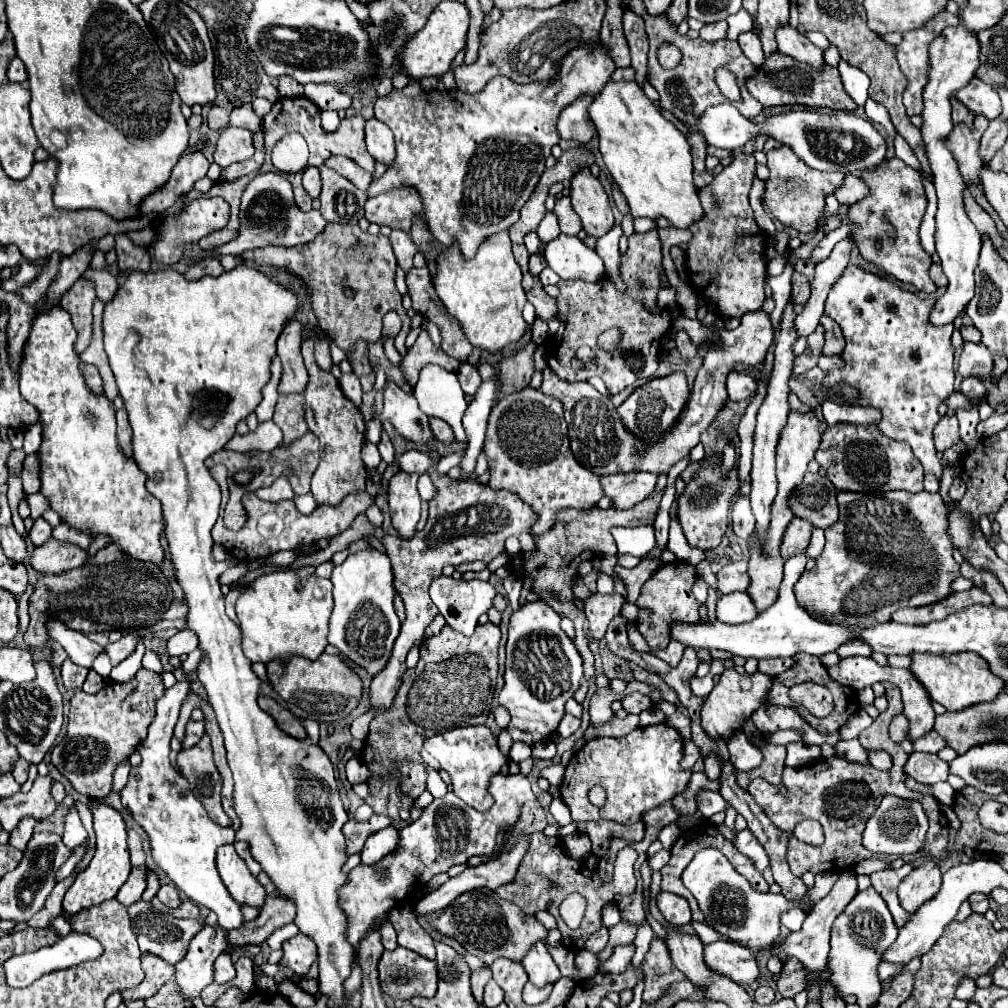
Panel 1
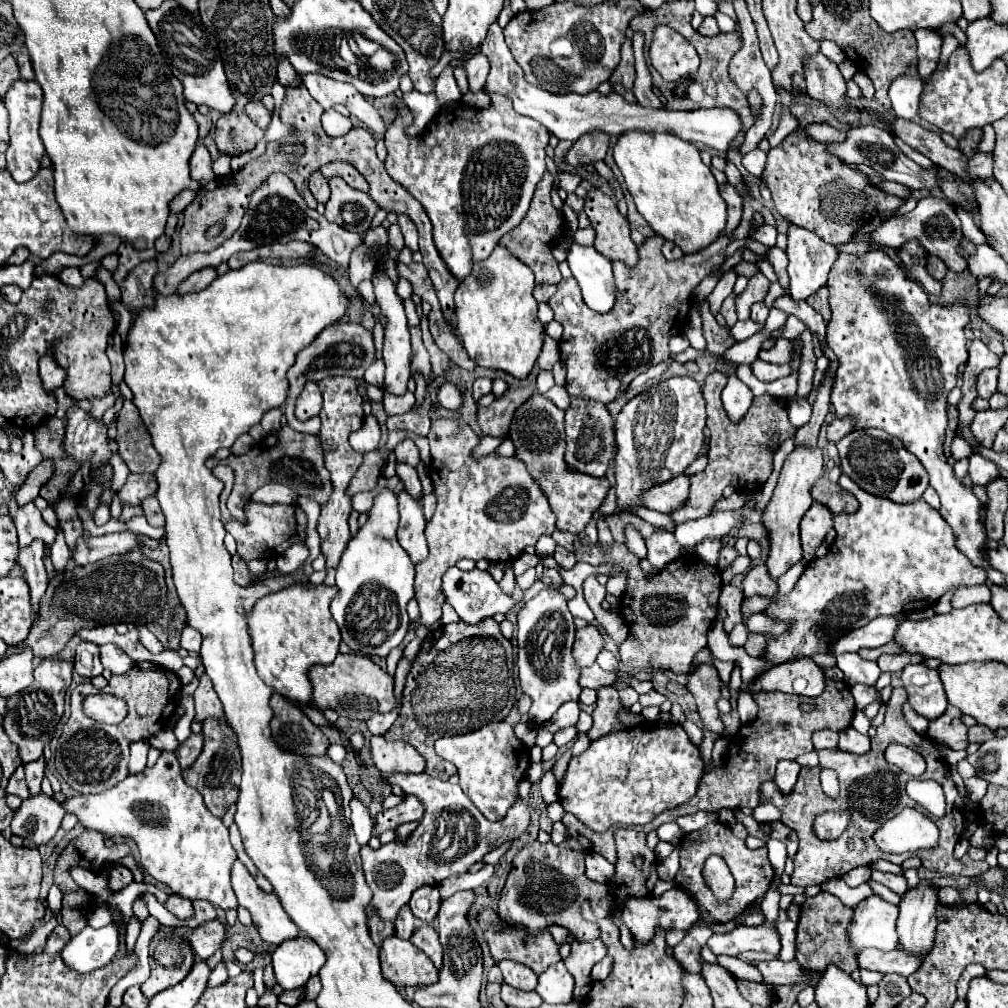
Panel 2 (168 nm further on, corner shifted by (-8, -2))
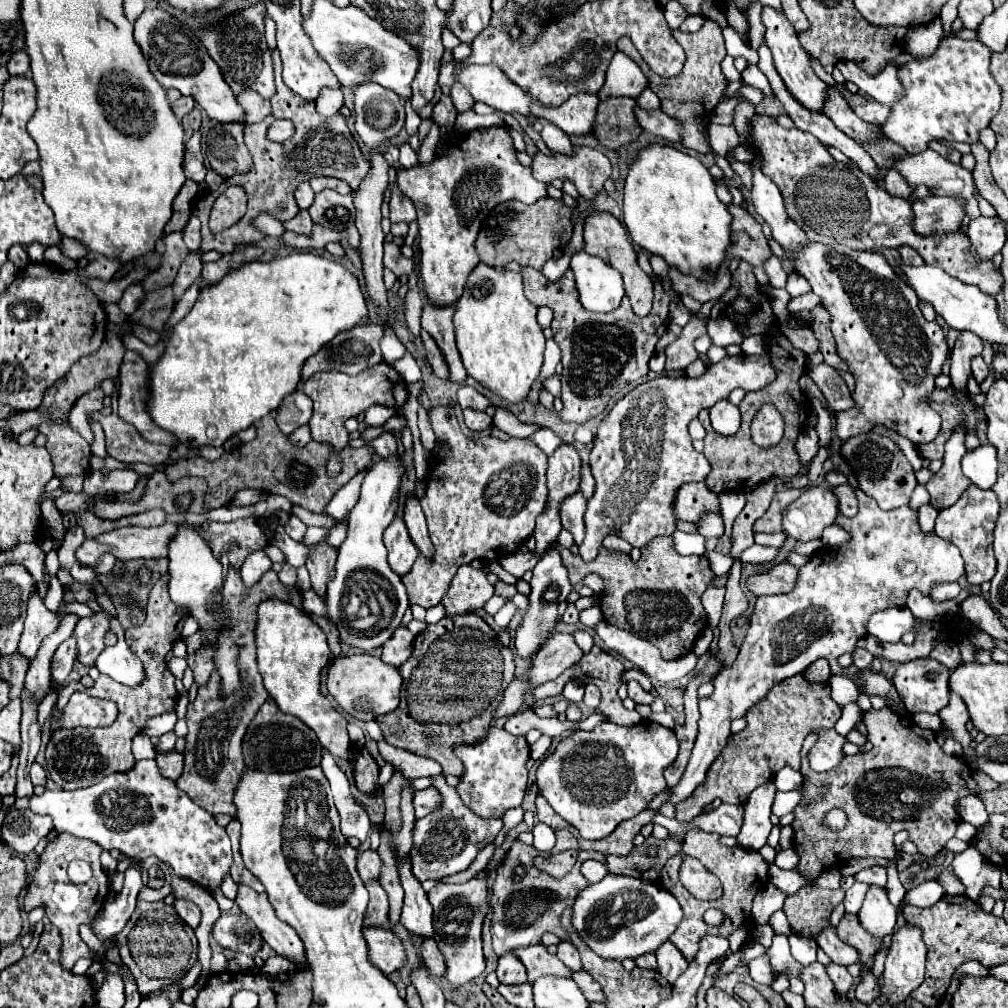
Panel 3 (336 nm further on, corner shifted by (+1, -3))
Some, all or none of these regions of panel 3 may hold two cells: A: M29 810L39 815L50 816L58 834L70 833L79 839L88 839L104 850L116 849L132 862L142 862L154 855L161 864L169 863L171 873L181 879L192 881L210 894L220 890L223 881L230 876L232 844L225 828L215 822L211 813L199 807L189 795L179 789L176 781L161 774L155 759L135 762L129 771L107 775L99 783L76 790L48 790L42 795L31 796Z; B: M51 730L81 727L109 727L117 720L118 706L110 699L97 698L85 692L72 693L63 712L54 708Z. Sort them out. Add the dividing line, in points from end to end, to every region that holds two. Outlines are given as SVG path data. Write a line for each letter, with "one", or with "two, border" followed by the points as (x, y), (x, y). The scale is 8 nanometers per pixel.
A: one
B: one

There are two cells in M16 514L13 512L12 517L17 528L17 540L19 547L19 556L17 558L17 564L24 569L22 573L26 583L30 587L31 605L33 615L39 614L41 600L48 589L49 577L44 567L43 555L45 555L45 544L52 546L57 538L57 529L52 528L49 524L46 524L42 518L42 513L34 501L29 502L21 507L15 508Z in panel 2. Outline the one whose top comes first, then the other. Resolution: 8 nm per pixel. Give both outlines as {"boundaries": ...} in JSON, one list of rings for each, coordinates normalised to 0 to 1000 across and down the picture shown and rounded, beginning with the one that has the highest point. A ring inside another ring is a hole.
{"boundaries":[[[[34,497],[21,503],[15,504],[12,513],[17,524],[17,536],[19,545],[24,545],[31,538],[40,535],[45,540],[52,542],[57,534],[57,525],[46,520],[42,514],[42,509]]],[[[36,535],[24,545],[19,545],[17,554],[17,560],[24,564],[23,573],[30,582],[32,606],[35,611],[39,609],[41,595],[49,578],[43,558],[44,542],[44,537]]]]}

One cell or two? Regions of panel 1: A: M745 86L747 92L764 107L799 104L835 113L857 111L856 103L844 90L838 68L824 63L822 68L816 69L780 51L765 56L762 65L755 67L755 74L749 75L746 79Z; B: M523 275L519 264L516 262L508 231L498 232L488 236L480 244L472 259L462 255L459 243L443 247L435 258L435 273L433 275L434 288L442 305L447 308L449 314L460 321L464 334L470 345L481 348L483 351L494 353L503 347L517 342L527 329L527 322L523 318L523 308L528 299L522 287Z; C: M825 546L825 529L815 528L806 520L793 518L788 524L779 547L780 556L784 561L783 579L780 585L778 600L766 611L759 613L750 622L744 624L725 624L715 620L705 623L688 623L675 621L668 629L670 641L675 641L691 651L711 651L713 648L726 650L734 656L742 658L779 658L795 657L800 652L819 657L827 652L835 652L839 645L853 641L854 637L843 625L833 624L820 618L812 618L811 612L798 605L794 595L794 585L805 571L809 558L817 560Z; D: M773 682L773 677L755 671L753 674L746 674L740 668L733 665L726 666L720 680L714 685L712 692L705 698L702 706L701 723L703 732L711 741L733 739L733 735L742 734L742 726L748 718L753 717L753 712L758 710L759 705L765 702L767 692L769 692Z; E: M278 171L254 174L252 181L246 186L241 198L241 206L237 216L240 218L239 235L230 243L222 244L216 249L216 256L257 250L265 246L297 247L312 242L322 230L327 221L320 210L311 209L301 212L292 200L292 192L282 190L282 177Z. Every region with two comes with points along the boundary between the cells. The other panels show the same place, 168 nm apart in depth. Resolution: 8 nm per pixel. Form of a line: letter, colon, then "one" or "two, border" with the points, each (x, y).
A: one
B: one
C: two, border (813, 527), (805, 549), (784, 561)
D: one
E: one

